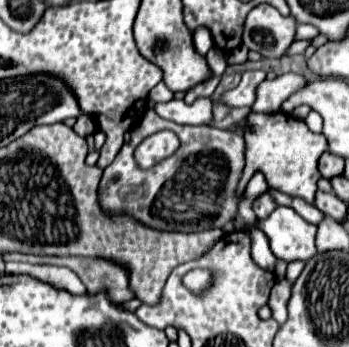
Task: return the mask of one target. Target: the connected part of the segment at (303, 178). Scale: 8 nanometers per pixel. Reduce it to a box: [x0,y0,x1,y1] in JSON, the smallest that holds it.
[237,111,328,203]

